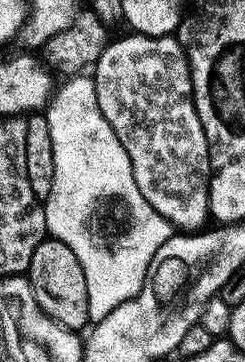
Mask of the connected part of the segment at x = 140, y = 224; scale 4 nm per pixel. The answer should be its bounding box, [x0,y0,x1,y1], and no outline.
[43,73,175,321]

